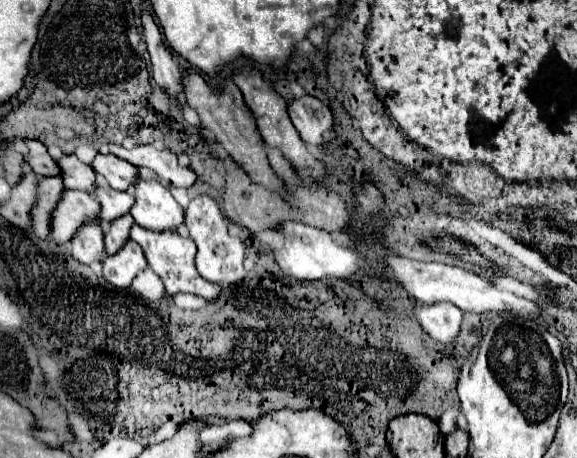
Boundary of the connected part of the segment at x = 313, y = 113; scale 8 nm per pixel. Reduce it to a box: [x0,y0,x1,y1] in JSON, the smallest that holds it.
[288,96,332,148]

